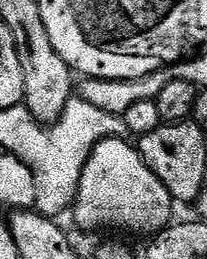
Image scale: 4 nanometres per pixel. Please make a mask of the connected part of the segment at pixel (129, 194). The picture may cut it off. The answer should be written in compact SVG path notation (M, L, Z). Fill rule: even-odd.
M120 135L108 137L98 142L88 156L80 184L76 186L76 225L80 229L121 229L124 233L155 235L173 220L174 202L162 179L158 179L158 175L154 175L154 171L150 171L150 167L142 159L139 148L131 140L128 142L123 139L128 140Z

